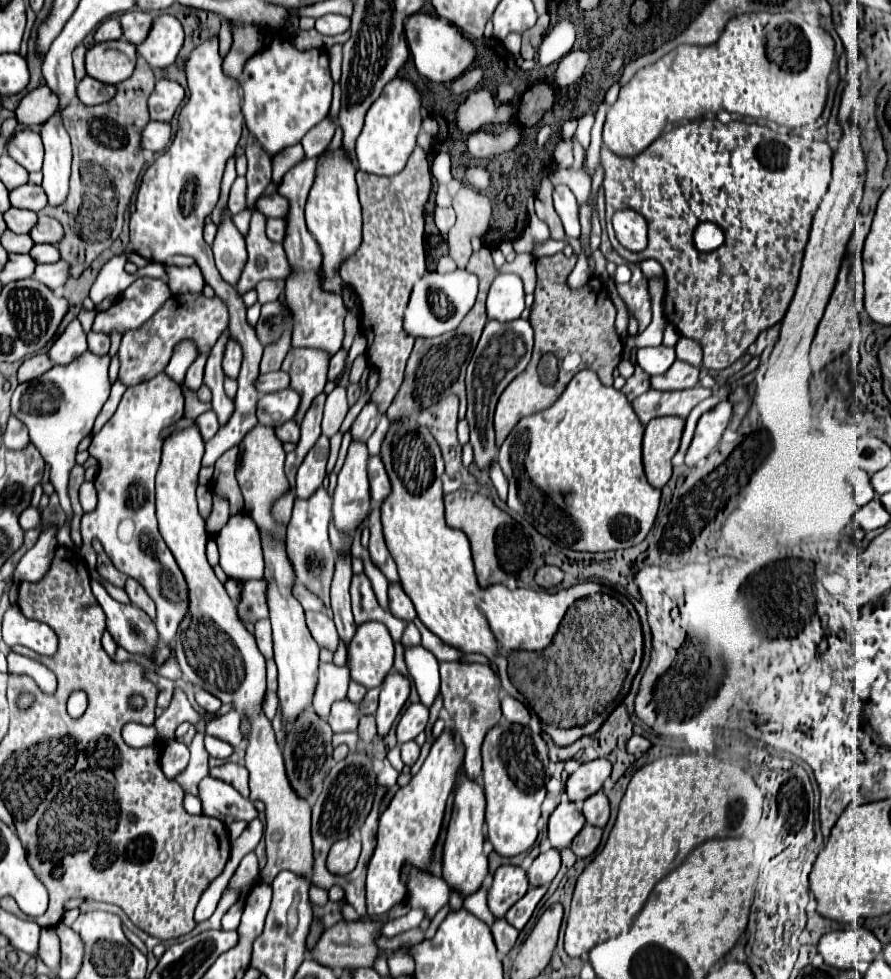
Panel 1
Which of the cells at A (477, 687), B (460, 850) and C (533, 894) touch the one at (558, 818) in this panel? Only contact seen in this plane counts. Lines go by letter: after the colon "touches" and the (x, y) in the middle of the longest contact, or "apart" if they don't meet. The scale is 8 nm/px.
A: apart
B: apart
C: apart

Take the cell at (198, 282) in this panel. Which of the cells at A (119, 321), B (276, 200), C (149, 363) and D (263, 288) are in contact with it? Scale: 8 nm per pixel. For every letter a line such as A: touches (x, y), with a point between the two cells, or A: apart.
A: touches (169, 288)
B: apart
C: touches (189, 292)
D: apart

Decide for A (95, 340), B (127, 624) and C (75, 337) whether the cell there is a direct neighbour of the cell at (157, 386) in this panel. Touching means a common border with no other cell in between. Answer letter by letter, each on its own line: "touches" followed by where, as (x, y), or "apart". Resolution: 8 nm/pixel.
A: apart
B: touches (158, 637)
C: apart

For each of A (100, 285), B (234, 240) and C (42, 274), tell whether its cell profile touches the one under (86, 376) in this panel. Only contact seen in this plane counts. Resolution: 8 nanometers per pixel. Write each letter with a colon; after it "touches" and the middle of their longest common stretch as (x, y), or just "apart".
A: apart
B: apart
C: apart

